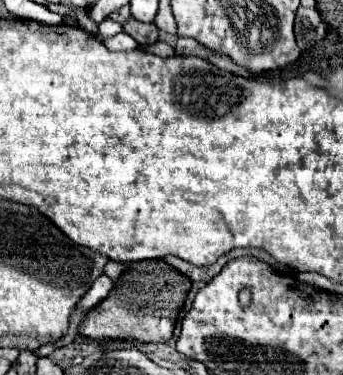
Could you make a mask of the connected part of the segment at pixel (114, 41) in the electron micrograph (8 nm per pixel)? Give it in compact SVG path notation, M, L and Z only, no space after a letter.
M125 32L115 34L115 36L111 36L111 38L103 38L101 34L97 34L95 38L97 38L105 48L109 48L109 50L135 50L135 48L137 48L137 42L135 42L129 34L125 34Z

